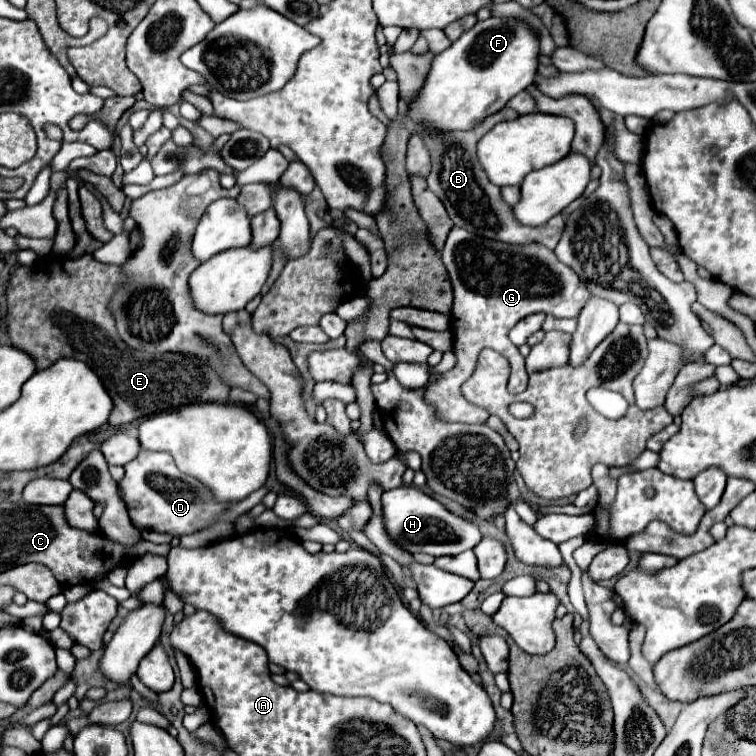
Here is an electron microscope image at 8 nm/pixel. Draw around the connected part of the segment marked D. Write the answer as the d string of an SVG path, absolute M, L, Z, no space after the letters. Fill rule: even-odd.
M141 450L135 460L125 464L125 476L119 482L119 490L129 510L129 518L139 530L147 528L153 532L171 534L173 538L195 534L207 528L229 508L229 502L215 500L203 482L183 474L175 466L169 452Z

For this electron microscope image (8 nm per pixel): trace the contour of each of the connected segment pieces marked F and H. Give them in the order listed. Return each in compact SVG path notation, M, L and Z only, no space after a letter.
M499 16L479 20L451 48L433 58L425 88L421 88L419 100L409 106L409 116L417 126L429 124L429 128L437 130L471 130L533 84L539 54L537 32L523 20Z
M413 486L383 492L383 520L393 540L397 540L403 548L409 548L413 554L425 552L431 556L455 556L475 548L483 538L477 522L449 512L441 502Z

